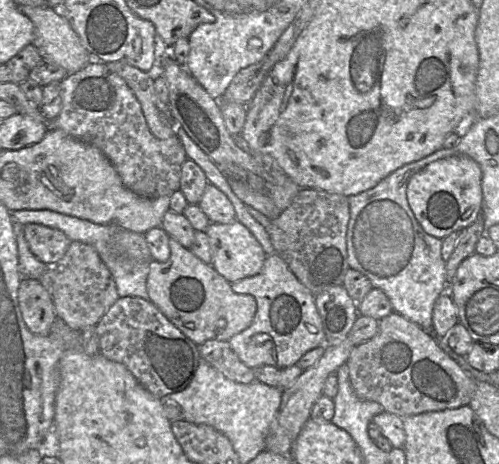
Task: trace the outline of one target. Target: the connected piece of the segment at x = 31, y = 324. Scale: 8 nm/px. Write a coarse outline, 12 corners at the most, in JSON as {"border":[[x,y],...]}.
{"border":[[22,278],[18,302],[29,331],[48,335],[57,315],[41,281]]}

